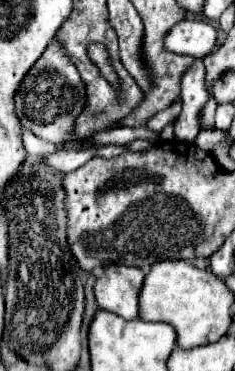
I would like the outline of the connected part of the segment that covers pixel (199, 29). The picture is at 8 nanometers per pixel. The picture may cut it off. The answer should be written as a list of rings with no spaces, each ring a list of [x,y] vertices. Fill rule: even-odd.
[[[181,20],[177,22],[163,40],[165,50],[175,54],[187,54],[193,58],[205,58],[217,42],[217,32],[209,22]]]

